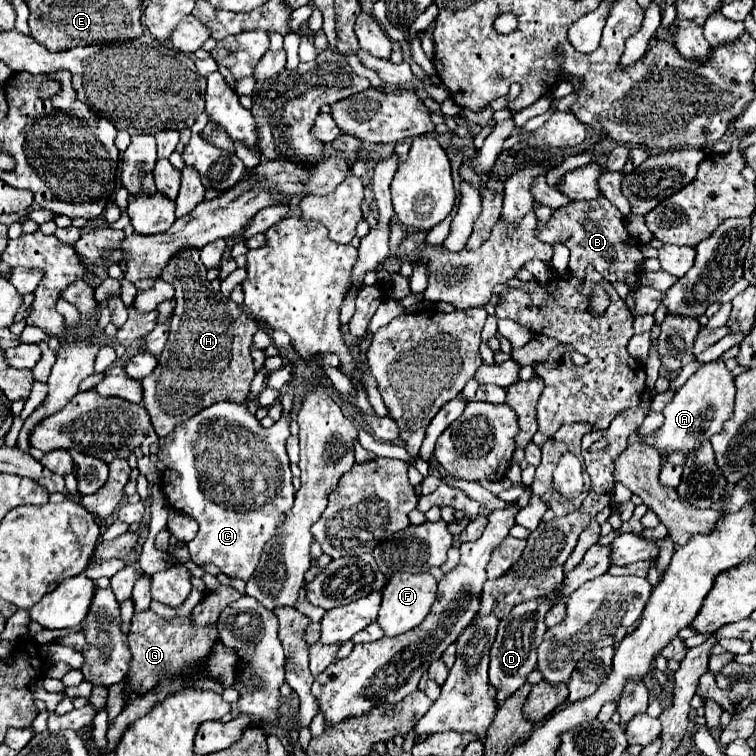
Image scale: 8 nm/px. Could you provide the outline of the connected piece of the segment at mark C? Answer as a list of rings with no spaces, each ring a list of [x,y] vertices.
[[[214,403],[208,409],[202,409],[188,421],[176,425],[176,429],[160,439],[158,459],[164,463],[162,485],[168,497],[168,503],[192,519],[198,521],[200,531],[194,541],[188,543],[192,561],[196,565],[214,563],[228,577],[238,577],[248,581],[260,561],[264,543],[274,537],[276,527],[284,521],[286,511],[294,503],[292,471],[288,455],[284,449],[286,439],[290,437],[292,411],[282,413],[282,417],[270,427],[264,429],[260,421],[240,403]]]

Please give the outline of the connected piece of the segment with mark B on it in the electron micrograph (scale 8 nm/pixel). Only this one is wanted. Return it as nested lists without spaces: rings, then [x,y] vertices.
[[[598,197],[592,201],[574,201],[554,209],[546,225],[542,225],[542,221],[536,223],[536,237],[550,243],[560,241],[570,249],[570,271],[574,277],[584,279],[586,265],[594,265],[594,269],[606,281],[614,283],[618,279],[624,279],[626,271],[640,271],[644,261],[640,253],[640,243],[630,237],[624,225],[626,223],[620,211],[608,199]]]

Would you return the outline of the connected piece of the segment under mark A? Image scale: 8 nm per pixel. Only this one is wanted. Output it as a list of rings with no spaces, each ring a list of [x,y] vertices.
[[[712,361],[698,367],[698,371],[680,387],[672,401],[664,407],[664,425],[644,437],[646,445],[656,447],[660,453],[688,453],[698,447],[702,441],[710,439],[712,435],[720,433],[722,423],[732,415],[732,401],[734,401],[734,375],[726,369],[724,361]]]

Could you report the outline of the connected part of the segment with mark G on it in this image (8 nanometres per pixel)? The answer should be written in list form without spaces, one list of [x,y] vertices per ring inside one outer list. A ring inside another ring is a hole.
[[[146,609],[144,613],[134,613],[132,627],[128,633],[128,647],[132,659],[124,679],[126,685],[122,689],[124,703],[130,699],[130,695],[144,695],[156,691],[160,689],[160,685],[164,685],[164,681],[176,681],[176,679],[182,679],[184,687],[222,693],[224,687],[220,685],[220,681],[212,681],[212,677],[208,677],[204,671],[198,671],[198,667],[206,661],[208,653],[212,653],[216,641],[220,641],[216,625],[196,627],[192,625],[190,617],[164,619],[156,615],[152,609]]]

